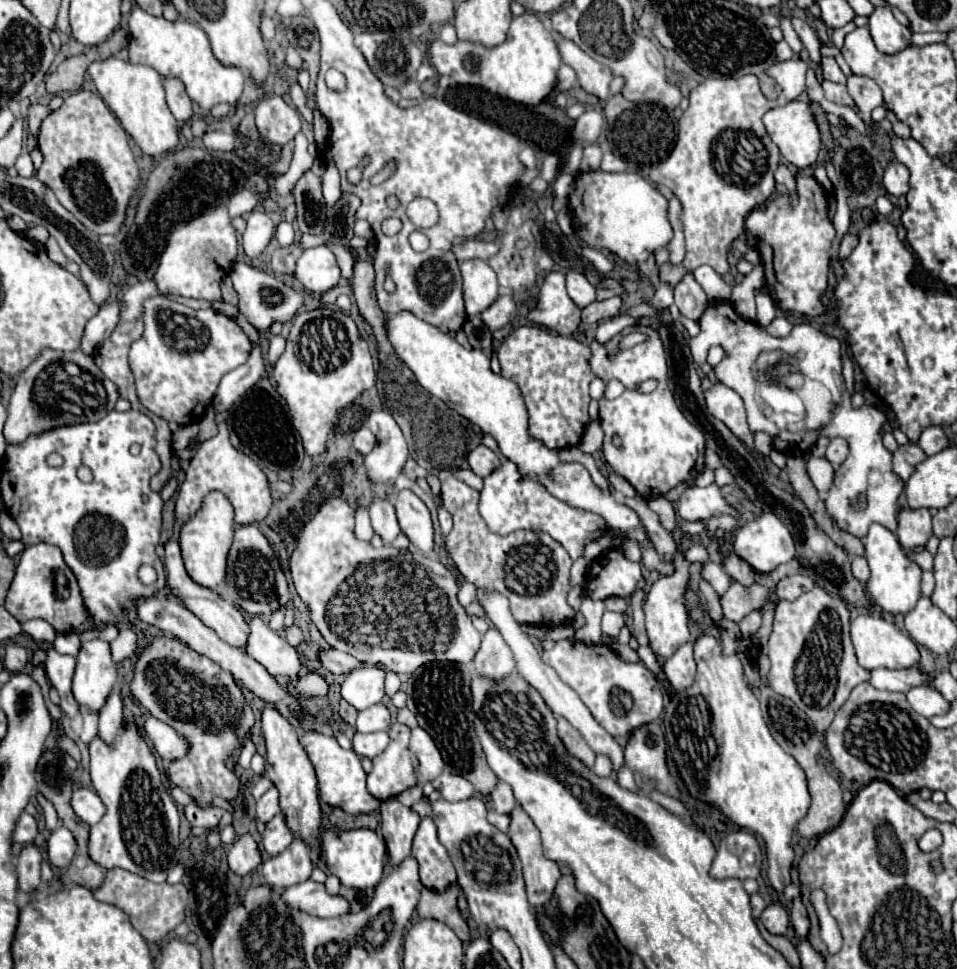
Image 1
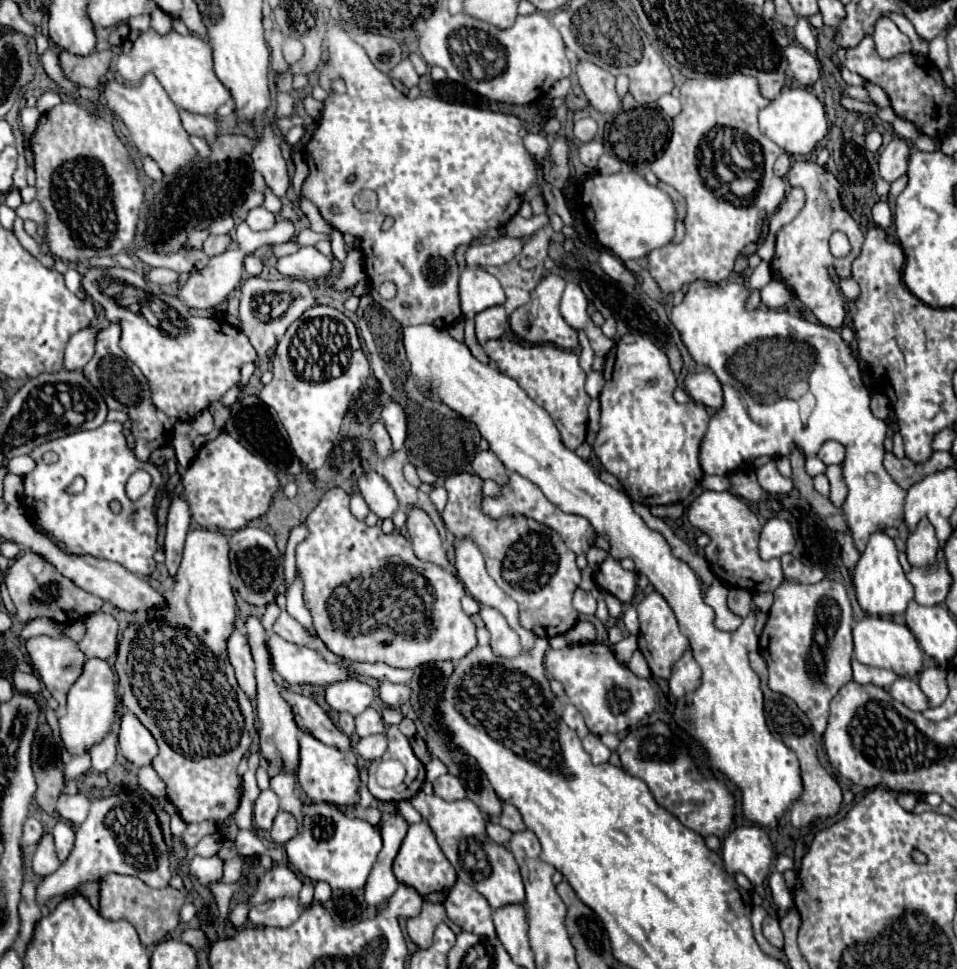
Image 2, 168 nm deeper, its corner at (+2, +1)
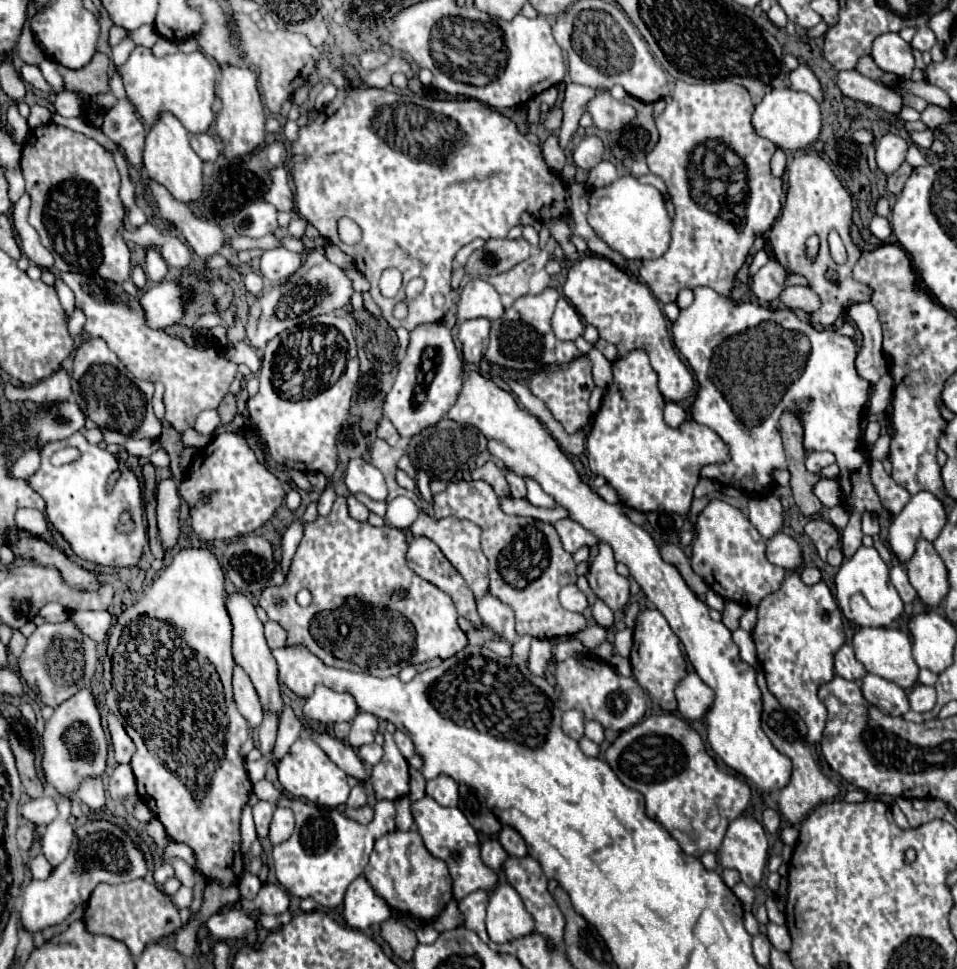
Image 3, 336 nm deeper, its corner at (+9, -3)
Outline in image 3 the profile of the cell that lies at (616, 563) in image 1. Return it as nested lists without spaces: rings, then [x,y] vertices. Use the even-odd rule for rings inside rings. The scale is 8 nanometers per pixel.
[[[599,542],[599,554],[587,572],[591,590],[603,600],[613,612],[623,610],[629,602],[629,580],[619,576],[615,570],[617,562],[609,544]]]

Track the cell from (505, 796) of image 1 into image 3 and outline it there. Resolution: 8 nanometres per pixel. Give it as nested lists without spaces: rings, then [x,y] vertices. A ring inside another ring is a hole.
[[[503,826],[503,830],[499,832],[499,842],[501,842],[501,846],[507,850],[509,856],[521,858],[521,856],[527,854],[527,846],[525,846],[521,834],[519,834],[517,830],[509,828],[509,826]]]

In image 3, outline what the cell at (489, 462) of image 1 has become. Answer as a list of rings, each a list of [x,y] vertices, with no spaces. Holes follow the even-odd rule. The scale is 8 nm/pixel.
[[[489,460],[481,468],[473,470],[473,480],[485,480],[485,482],[489,482],[493,486],[493,490],[497,492],[499,498],[509,496],[509,484],[505,480],[505,474],[503,474],[503,470],[493,460]]]

